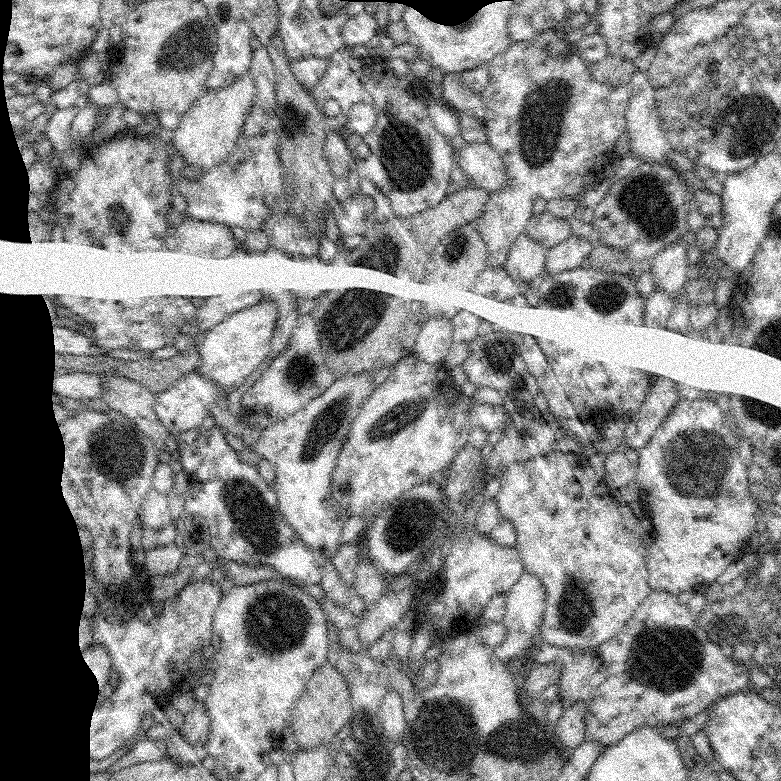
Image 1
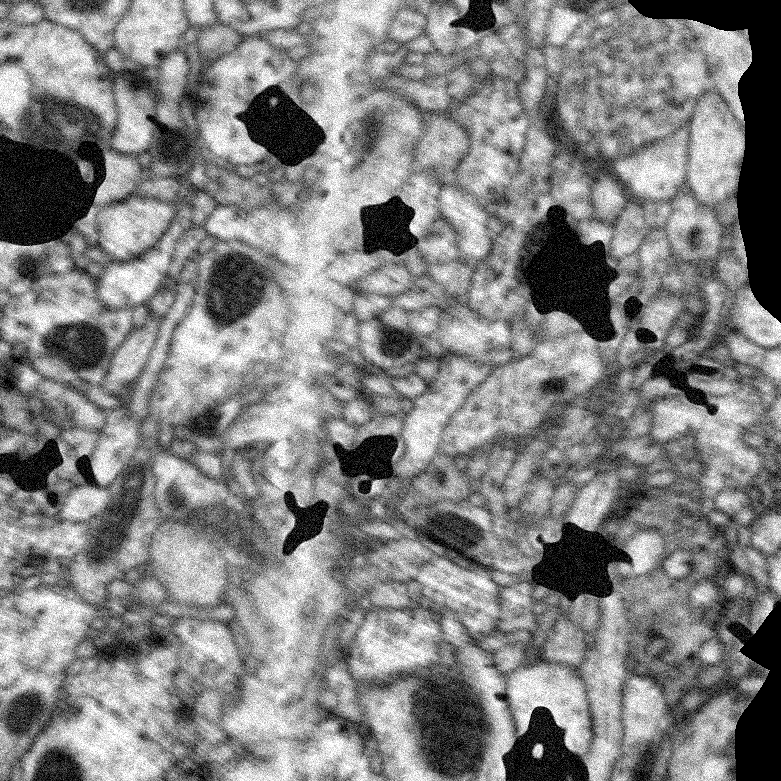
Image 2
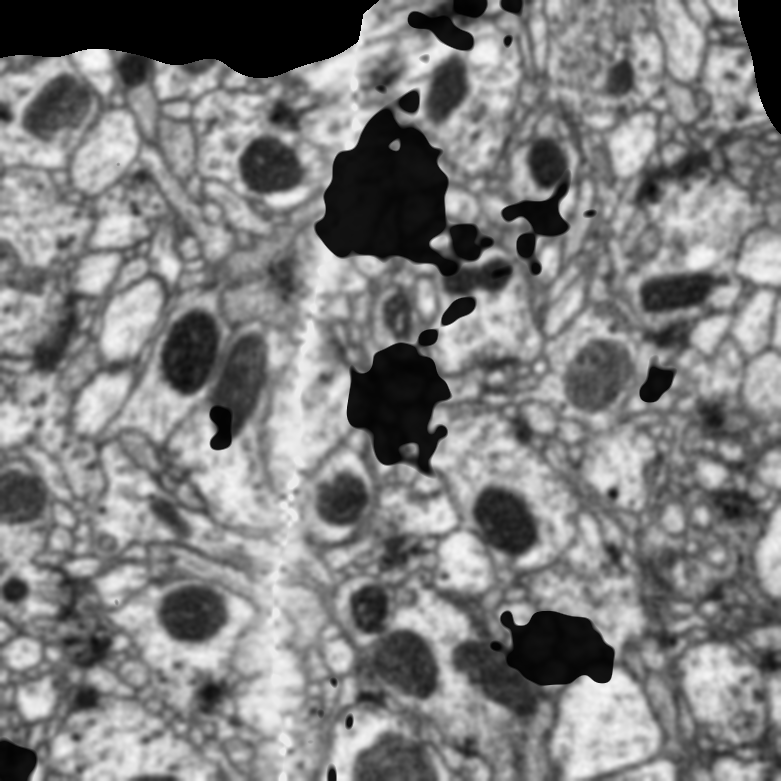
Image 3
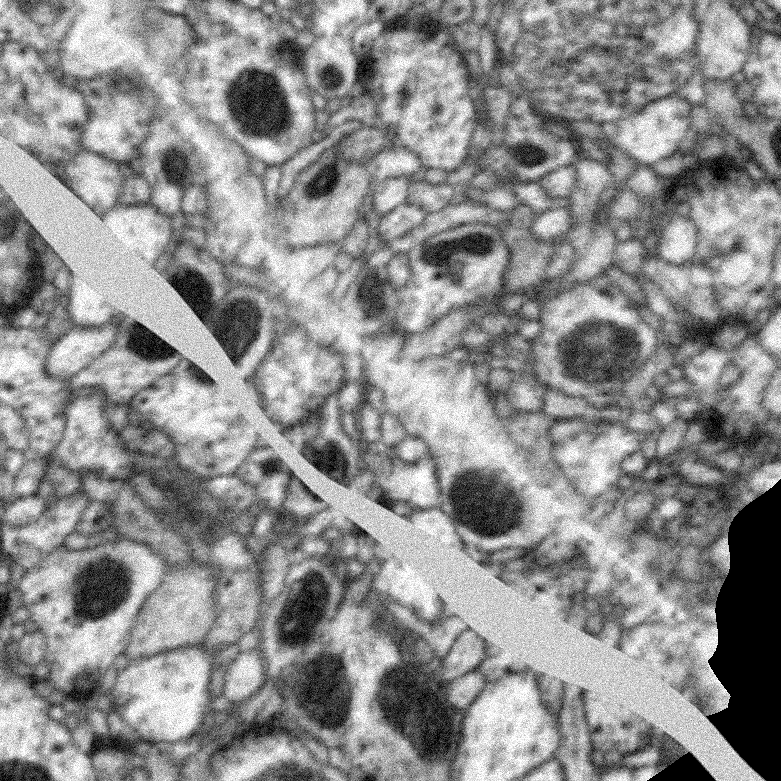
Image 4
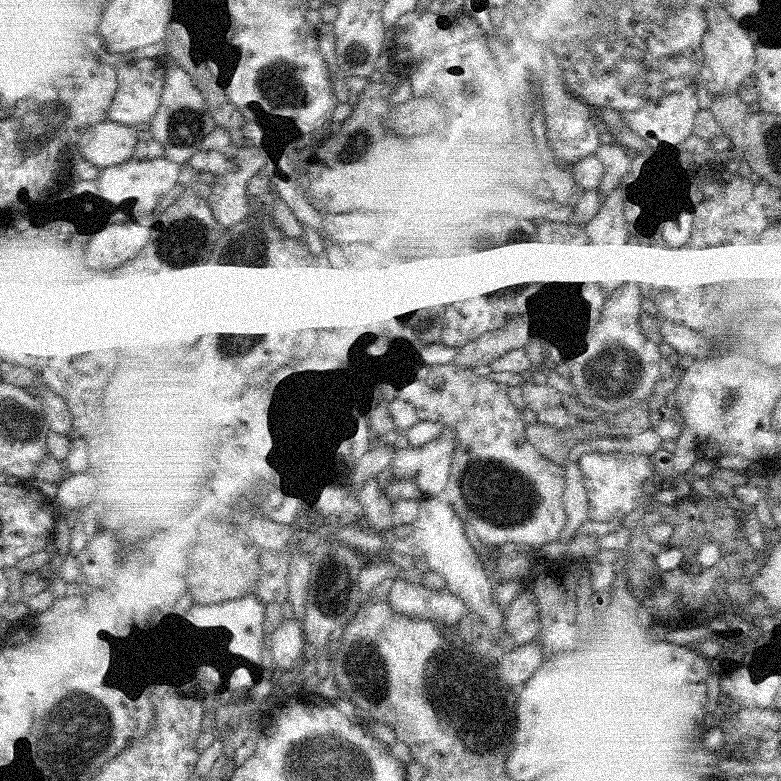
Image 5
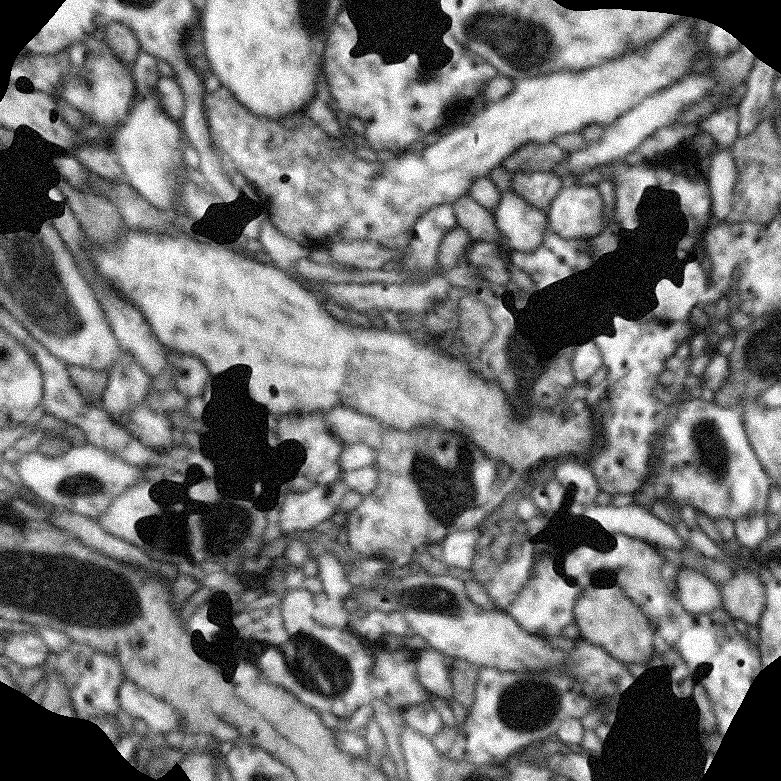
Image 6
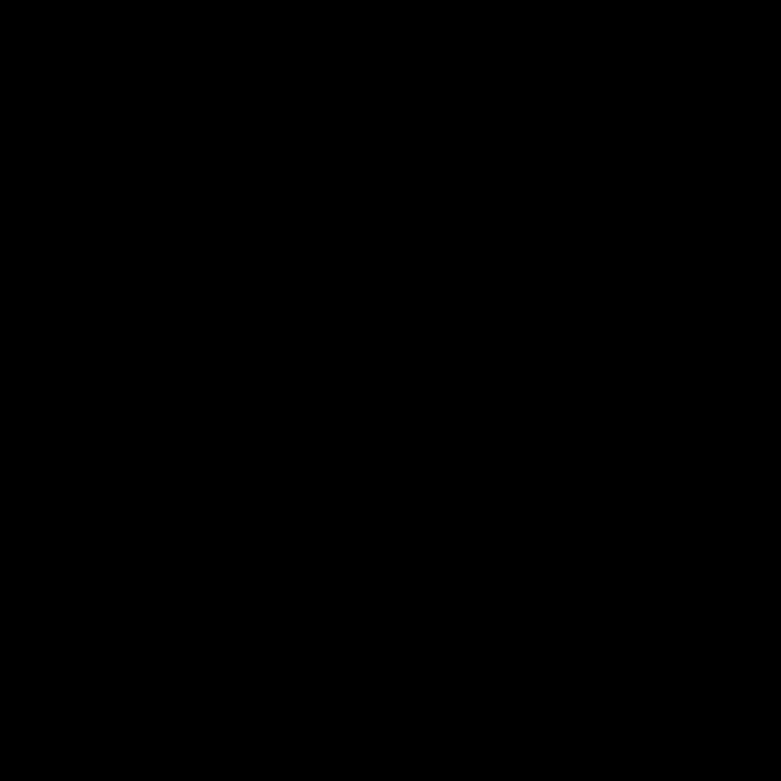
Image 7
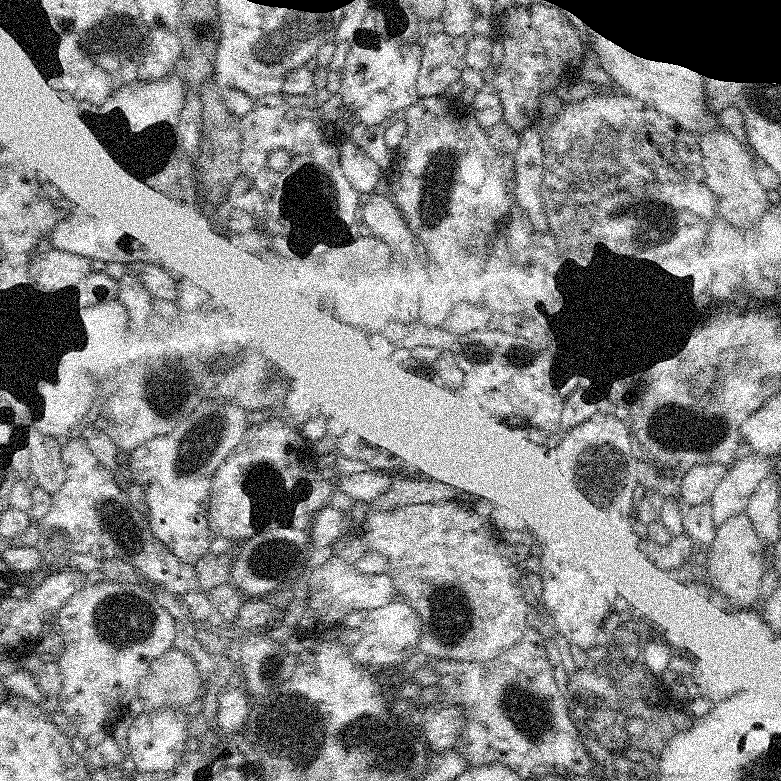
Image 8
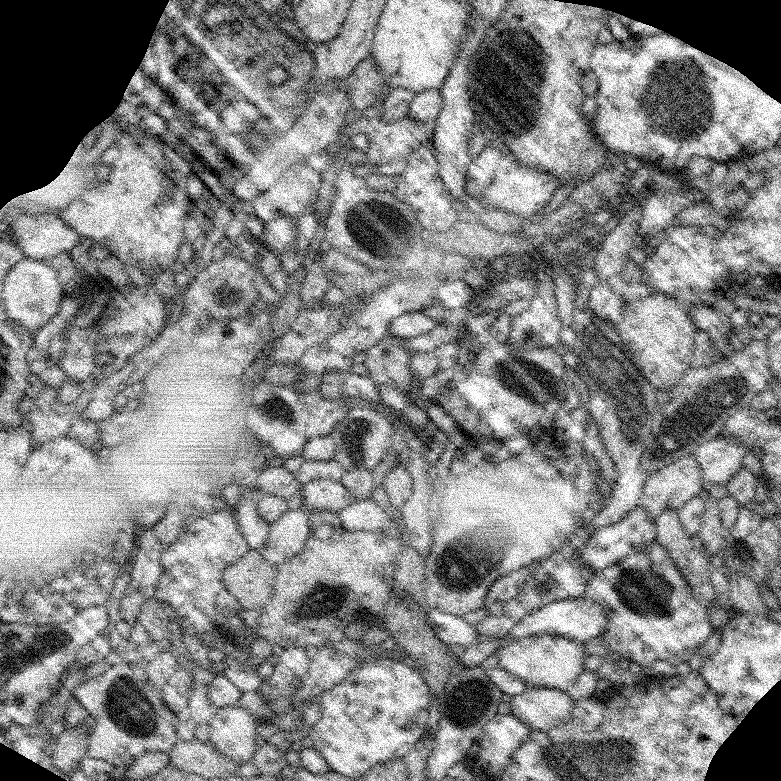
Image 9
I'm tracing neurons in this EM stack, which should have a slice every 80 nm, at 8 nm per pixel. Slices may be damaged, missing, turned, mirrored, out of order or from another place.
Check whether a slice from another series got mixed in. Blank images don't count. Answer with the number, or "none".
6

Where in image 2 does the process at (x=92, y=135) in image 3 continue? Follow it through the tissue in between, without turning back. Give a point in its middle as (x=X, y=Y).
(x=155, y=20)

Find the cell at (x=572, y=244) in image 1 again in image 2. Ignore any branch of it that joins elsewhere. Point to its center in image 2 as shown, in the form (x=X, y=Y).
(x=389, y=280)

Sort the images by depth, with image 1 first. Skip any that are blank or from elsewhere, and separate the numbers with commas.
1, 8, 3, 4, 5, 9, 2

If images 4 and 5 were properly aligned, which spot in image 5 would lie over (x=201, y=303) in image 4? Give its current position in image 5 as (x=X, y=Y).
(x=200, y=241)

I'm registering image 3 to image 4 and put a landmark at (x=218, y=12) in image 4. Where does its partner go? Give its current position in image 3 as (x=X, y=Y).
(x=216, y=104)

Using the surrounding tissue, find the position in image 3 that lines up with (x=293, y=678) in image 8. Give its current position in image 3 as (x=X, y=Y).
(x=391, y=609)

